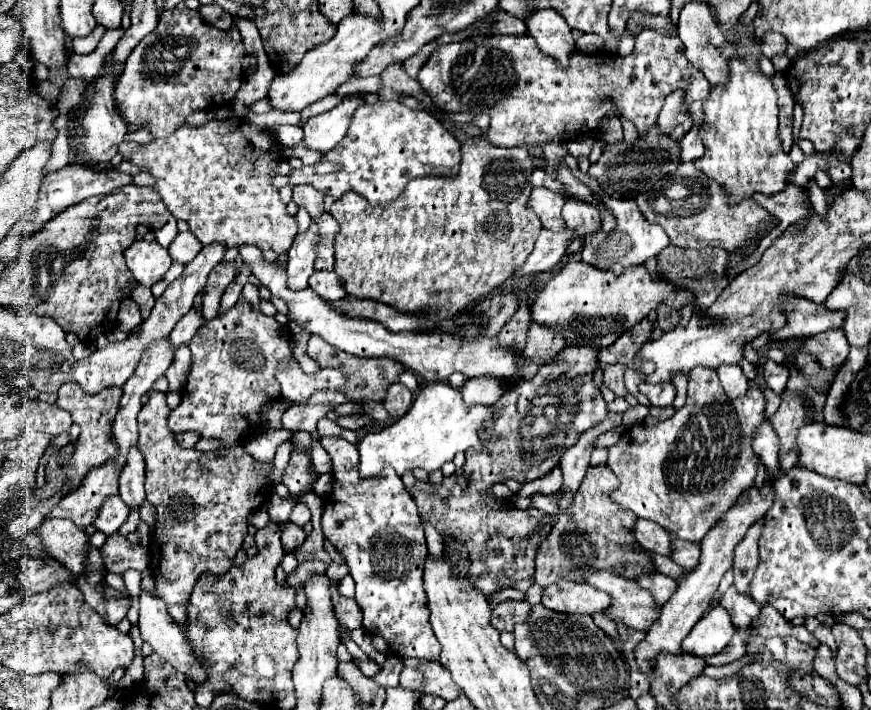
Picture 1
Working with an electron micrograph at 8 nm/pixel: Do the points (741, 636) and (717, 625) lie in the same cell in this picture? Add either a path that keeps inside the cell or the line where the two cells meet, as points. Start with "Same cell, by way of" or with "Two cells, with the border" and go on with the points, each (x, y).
Two cells, with the border (704, 658), (720, 654), (724, 651), (732, 637), (736, 634), (737, 629)

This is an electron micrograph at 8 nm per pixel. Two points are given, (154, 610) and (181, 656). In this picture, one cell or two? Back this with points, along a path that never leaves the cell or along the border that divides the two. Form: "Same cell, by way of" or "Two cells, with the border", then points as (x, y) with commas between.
Same cell, by way of (161, 625)

